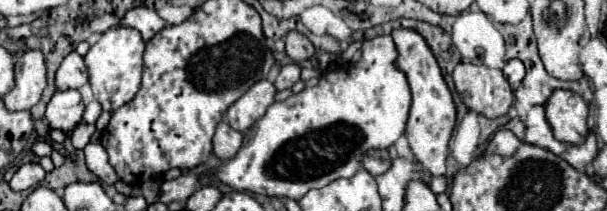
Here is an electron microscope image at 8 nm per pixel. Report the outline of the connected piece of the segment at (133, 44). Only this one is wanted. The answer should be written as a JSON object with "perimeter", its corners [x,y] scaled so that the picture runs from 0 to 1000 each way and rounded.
{"perimeter":[[[185,128],[178,137],[158,213],[148,223],[148,242],[138,270],[138,299],[145,318],[148,355],[148,412],[155,441],[155,469],[168,498],[171,526],[185,536],[204,488],[217,479],[224,431],[231,422],[234,374],[234,261],[237,261],[237,194],[227,147],[211,128]]]}

